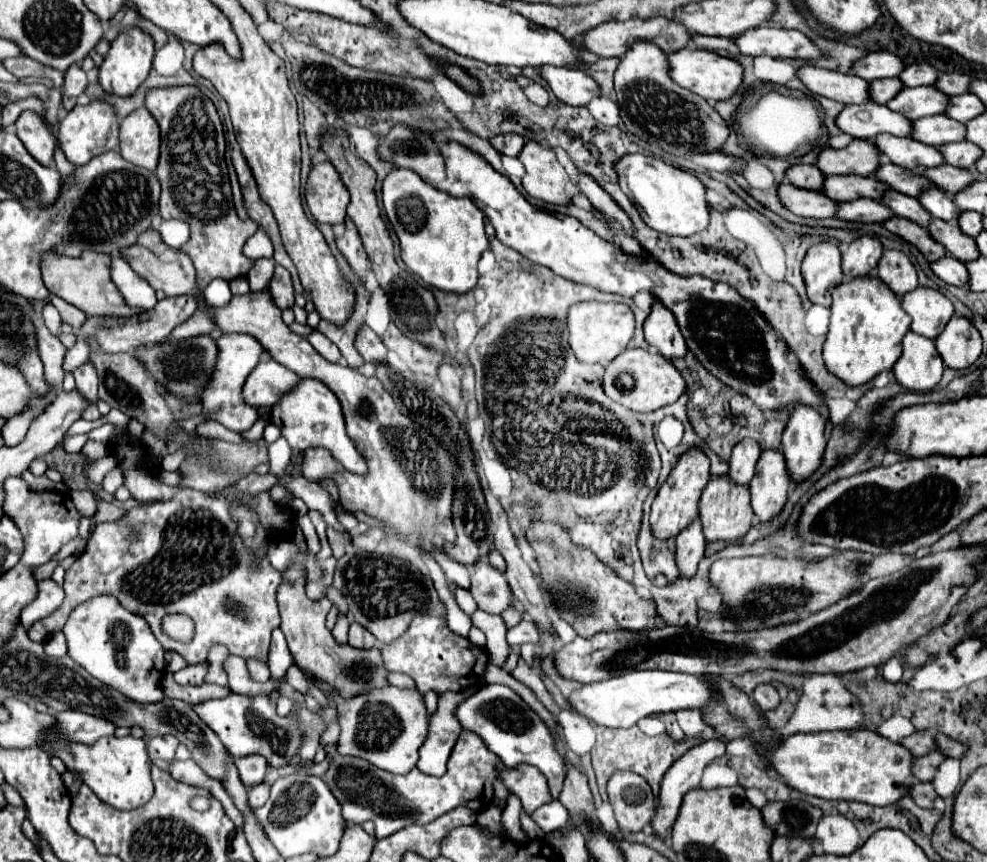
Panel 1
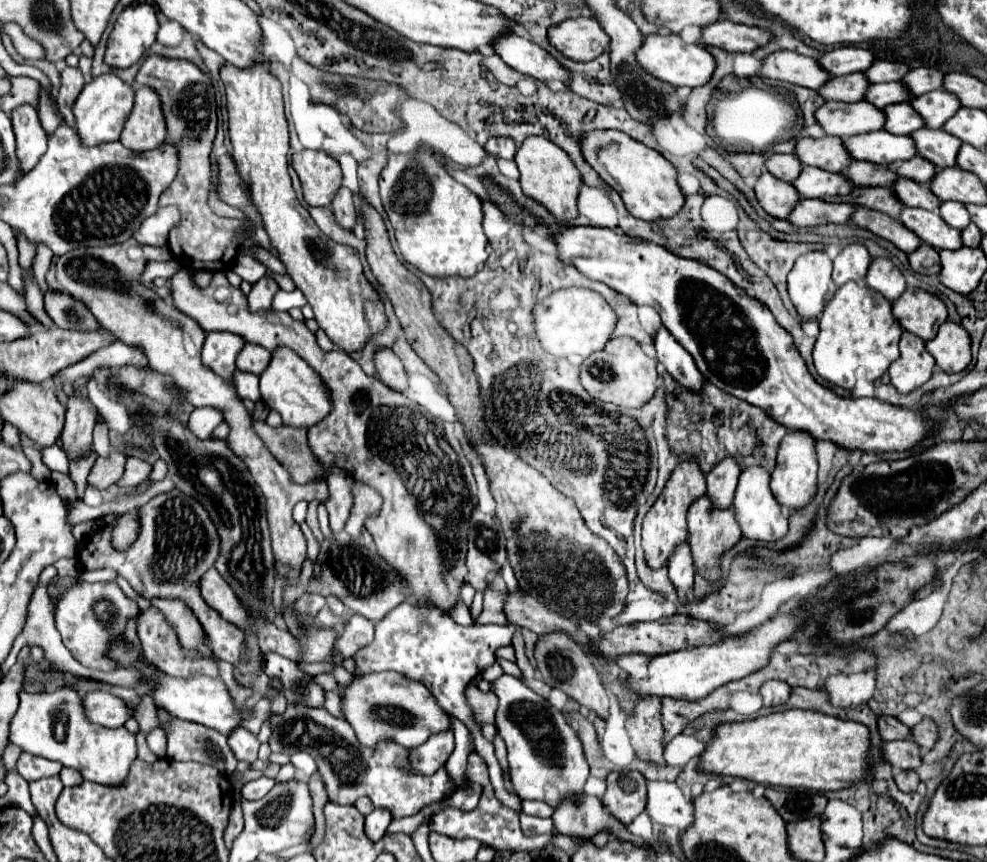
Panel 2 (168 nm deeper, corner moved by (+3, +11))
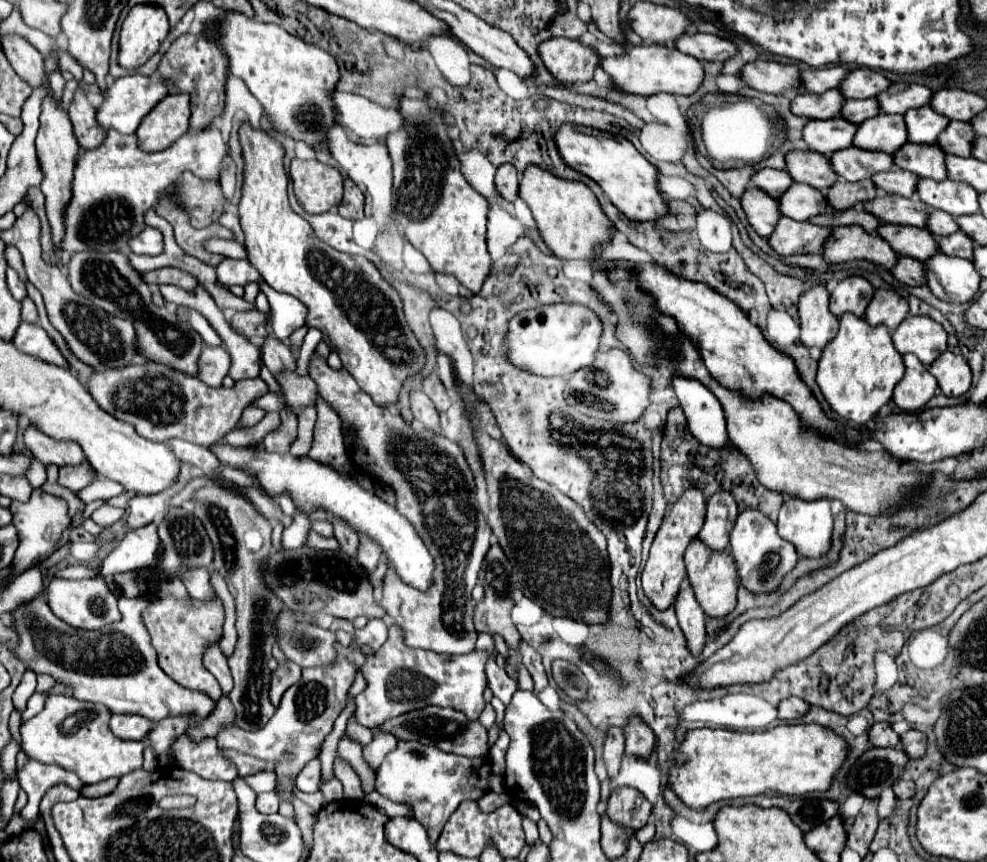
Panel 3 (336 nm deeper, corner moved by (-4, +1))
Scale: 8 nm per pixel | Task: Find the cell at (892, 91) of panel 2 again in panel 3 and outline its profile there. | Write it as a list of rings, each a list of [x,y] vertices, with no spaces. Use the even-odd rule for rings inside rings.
[[[869,98],[869,100],[845,100],[839,116],[849,120],[851,124],[861,124],[863,120],[877,116],[877,114],[879,114],[877,100]]]

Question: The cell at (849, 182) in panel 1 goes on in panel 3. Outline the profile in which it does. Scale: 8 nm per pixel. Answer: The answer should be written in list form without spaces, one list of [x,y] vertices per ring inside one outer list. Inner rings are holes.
[[[793,184],[783,198],[779,198],[779,212],[791,220],[809,220],[827,210],[825,196],[807,184]]]

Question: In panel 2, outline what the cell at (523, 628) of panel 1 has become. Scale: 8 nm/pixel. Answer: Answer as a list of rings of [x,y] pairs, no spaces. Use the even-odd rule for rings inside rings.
[[[410,598],[402,602],[402,606],[396,606],[382,622],[376,622],[374,642],[370,646],[358,650],[354,660],[356,660],[356,674],[394,670],[394,672],[406,674],[408,678],[422,682],[432,692],[436,702],[448,714],[454,714],[456,718],[460,718],[466,724],[466,728],[474,734],[476,752],[488,764],[490,784],[494,788],[496,798],[520,814],[522,800],[518,798],[518,794],[506,790],[500,764],[494,756],[494,746],[492,746],[492,742],[482,738],[480,728],[472,722],[472,710],[466,706],[466,700],[464,700],[466,686],[484,668],[488,668],[496,660],[496,656],[494,656],[496,648],[510,644],[516,630],[518,630],[518,626],[514,626],[510,622],[508,624],[488,624],[488,626],[460,626],[446,612],[442,612],[442,608],[438,608],[436,604],[432,604],[424,598],[420,601]]]

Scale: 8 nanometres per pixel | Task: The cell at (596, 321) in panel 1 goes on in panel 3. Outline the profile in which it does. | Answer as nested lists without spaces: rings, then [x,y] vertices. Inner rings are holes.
[[[549,304],[523,310],[509,320],[505,334],[505,358],[515,366],[535,376],[567,378],[577,368],[591,364],[593,354],[599,350],[601,322],[581,304]]]

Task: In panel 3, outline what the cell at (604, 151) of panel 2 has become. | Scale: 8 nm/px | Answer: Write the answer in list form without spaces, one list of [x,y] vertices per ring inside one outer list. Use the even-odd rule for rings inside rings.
[[[561,124],[555,134],[553,134],[557,152],[561,156],[561,160],[589,176],[593,182],[597,182],[601,186],[601,190],[607,194],[607,198],[619,208],[619,212],[623,212],[629,220],[655,220],[667,214],[667,202],[663,200],[659,188],[657,188],[657,168],[647,162],[637,150],[635,146],[617,134],[611,132],[603,132],[597,128],[589,128],[589,126],[579,126],[579,124]]]

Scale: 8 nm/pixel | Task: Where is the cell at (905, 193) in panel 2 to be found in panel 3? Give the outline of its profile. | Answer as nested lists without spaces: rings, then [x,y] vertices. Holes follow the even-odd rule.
[[[879,194],[873,200],[863,202],[863,208],[885,224],[925,228],[927,206],[921,204],[921,200],[917,200],[917,198]]]

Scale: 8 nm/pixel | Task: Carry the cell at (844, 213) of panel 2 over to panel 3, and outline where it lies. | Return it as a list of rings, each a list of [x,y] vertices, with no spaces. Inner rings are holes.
[[[783,216],[773,234],[769,236],[769,246],[779,256],[791,254],[819,254],[825,236],[831,232],[827,226],[815,226],[809,222],[795,222]]]

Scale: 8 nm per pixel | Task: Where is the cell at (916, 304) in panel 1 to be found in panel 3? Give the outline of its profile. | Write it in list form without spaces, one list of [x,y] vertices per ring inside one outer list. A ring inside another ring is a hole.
[[[909,316],[909,320],[893,332],[893,344],[901,356],[911,352],[929,366],[945,352],[947,332],[927,316]]]

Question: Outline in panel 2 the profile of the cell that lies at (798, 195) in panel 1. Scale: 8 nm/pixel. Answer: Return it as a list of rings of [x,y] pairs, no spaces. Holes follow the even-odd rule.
[[[768,170],[760,174],[754,190],[762,208],[774,218],[786,218],[794,210],[794,206],[802,200],[794,184],[786,184],[774,178],[772,174],[768,174]]]

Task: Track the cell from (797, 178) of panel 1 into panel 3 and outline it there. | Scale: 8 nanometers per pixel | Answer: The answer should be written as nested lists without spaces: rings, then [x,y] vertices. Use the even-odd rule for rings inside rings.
[[[761,168],[751,176],[751,184],[757,186],[759,190],[767,192],[773,198],[779,198],[793,182],[789,180],[789,174],[785,170],[775,170],[775,168]]]

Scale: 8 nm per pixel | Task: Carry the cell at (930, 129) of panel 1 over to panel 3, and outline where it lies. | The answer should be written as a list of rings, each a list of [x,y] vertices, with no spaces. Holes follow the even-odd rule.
[[[877,114],[857,126],[857,136],[853,138],[853,146],[861,150],[877,150],[885,154],[893,154],[901,144],[905,144],[907,132],[903,116],[885,116]]]

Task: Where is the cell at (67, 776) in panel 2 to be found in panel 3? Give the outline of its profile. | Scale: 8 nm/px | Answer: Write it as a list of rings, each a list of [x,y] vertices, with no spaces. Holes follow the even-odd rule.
[[[109,778],[109,780],[103,780],[103,782],[97,782],[97,784],[89,784],[81,790],[83,796],[89,796],[89,798],[95,798],[95,796],[103,796],[103,794],[109,794],[111,790],[115,790],[119,784],[117,778]]]

